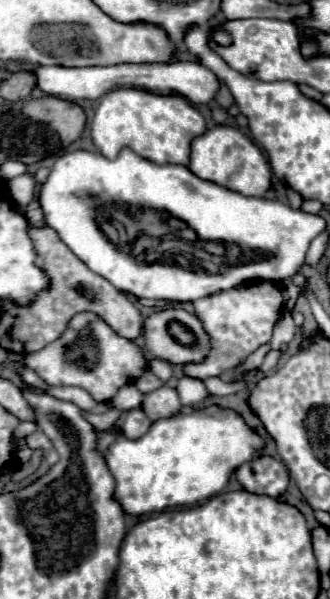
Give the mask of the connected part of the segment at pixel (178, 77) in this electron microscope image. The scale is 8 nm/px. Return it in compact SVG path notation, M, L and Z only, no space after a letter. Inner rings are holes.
M141 62L141 64L119 64L119 66L87 66L87 68L65 68L65 66L39 66L33 70L37 76L37 88L47 94L65 100L95 100L113 90L115 86L145 88L149 92L179 92L193 104L209 102L219 90L217 76L199 62Z

